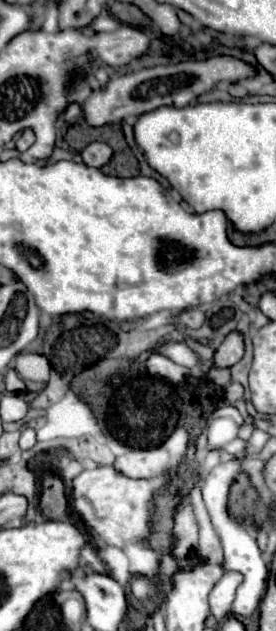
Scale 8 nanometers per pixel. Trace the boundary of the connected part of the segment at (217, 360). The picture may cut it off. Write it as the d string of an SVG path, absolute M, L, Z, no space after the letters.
M231 332L213 356L213 368L231 368L243 358L243 338L239 332Z

